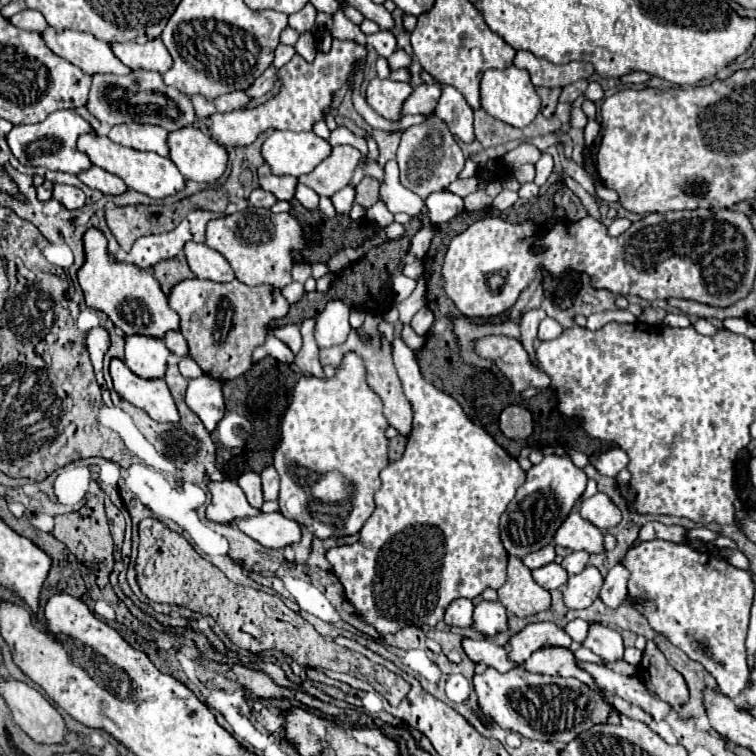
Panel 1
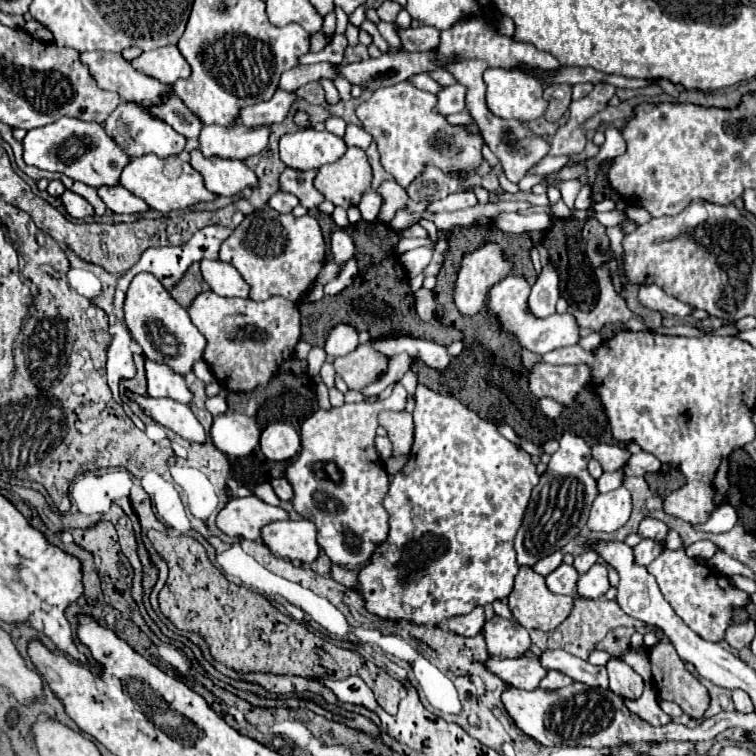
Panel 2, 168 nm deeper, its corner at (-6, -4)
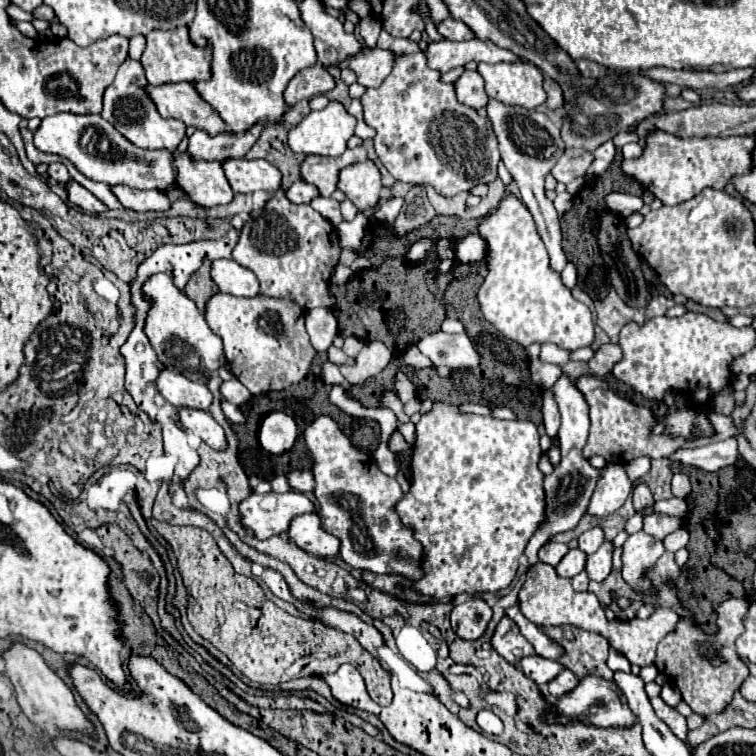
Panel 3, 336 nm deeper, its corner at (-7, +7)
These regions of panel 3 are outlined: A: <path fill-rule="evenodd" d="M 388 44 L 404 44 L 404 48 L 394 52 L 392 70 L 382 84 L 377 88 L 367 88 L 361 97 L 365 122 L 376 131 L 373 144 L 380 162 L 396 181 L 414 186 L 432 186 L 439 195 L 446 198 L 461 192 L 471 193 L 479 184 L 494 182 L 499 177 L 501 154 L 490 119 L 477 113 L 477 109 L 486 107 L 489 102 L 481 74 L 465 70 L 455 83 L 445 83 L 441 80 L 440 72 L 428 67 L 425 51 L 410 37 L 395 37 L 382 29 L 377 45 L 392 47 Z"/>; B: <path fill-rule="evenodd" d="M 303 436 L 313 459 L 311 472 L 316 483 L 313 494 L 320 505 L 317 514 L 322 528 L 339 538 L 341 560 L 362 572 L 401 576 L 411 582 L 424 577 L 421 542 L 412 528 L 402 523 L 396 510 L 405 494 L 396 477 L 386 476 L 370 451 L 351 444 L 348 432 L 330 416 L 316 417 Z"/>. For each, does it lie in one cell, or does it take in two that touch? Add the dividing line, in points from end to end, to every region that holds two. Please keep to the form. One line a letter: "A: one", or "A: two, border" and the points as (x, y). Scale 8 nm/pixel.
A: two, border (455, 83), (456, 98), (476, 109)
B: one

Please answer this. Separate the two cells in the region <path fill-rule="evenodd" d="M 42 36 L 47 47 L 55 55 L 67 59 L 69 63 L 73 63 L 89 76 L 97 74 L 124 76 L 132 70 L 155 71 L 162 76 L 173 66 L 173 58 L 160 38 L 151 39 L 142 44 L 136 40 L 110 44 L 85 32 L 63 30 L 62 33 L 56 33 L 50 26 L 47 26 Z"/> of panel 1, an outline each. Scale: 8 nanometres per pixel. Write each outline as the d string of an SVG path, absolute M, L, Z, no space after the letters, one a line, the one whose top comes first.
M47 26L42 36L47 47L55 55L67 59L89 76L97 74L124 76L132 71L114 55L110 43L96 39L89 33L70 30L56 33L53 27Z
M160 38L142 44L136 40L113 43L110 47L114 55L132 70L155 71L162 76L173 66L173 58Z

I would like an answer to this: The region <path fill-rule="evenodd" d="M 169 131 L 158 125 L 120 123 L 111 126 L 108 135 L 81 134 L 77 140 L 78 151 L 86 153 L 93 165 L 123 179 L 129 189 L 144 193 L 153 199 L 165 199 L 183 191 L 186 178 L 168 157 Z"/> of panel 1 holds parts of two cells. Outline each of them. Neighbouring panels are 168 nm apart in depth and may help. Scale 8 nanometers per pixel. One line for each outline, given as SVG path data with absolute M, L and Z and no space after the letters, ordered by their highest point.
M120 123L111 126L106 137L121 146L131 147L136 151L153 151L161 157L169 155L169 131L158 125L141 123Z
M81 134L77 140L78 151L86 153L93 165L107 171L109 174L117 175L123 179L129 189L144 193L153 199L165 199L183 191L186 187L186 178L173 163L170 157L161 157L153 151L136 151L131 147L125 147L111 141L109 137L97 134Z

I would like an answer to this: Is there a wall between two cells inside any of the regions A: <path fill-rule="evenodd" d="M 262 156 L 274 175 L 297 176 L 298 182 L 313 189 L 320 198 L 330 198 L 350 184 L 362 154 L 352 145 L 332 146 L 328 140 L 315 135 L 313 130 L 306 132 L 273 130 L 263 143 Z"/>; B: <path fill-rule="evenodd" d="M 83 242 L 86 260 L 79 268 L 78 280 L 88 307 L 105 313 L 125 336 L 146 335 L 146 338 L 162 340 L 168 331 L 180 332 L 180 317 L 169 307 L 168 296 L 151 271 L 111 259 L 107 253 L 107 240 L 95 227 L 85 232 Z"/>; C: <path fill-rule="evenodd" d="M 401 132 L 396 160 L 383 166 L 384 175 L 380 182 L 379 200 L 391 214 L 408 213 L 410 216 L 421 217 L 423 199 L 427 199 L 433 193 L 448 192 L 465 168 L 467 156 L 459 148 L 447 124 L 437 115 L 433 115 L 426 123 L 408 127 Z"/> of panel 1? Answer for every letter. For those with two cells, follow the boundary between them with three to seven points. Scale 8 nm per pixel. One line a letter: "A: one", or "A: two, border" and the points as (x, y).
A: two, border (332, 146), (330, 153), (326, 157), (309, 172), (297, 177)
B: one
C: two, border (396, 160), (400, 182), (422, 199)

